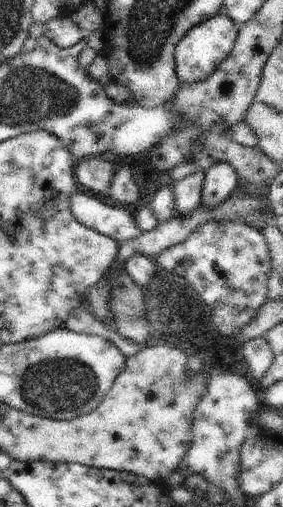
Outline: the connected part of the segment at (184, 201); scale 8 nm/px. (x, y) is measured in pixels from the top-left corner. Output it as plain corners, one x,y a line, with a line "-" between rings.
195,164
195,173
187,178
173,182
172,189
175,199
175,214
180,217
192,215
201,202
202,184
205,171
199,169

